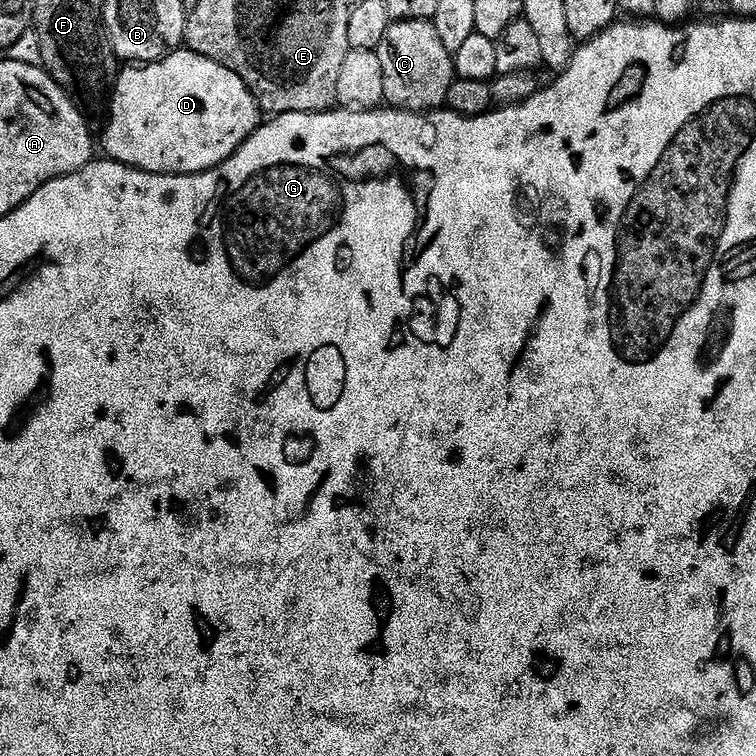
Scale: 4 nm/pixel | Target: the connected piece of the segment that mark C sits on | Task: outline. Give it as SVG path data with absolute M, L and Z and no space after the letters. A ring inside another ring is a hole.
M431 20L395 21L386 30L386 38L382 38L378 51L382 62L384 104L387 107L398 108L402 112L435 112L447 105L450 86L458 78L456 62L453 53L446 50L442 37Z

